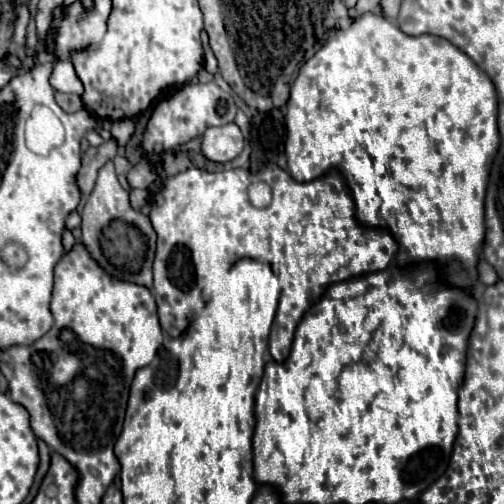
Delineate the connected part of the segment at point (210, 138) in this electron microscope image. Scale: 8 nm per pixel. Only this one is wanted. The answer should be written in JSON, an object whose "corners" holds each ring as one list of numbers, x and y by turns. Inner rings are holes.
{"corners":[[230,122,224,126,212,126,204,132,200,150,212,162,230,162,234,160,244,148,244,136,240,128]]}

